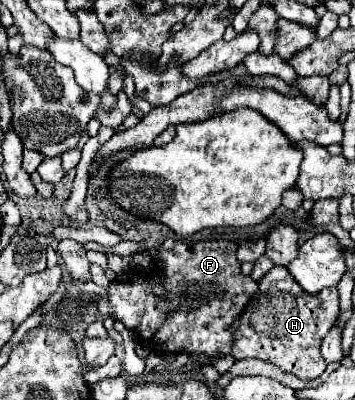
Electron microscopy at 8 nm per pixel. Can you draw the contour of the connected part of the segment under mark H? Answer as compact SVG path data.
M273 267L261 281L259 291L247 305L235 327L235 343L231 355L237 359L257 357L297 375L303 381L317 379L327 369L319 345L339 315L339 293L335 287L317 295L303 293L285 267Z

